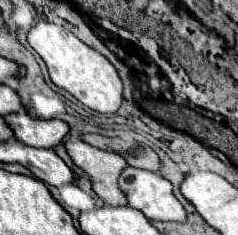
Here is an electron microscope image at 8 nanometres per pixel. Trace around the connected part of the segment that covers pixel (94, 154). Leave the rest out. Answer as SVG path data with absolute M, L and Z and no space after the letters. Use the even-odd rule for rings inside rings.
M85 141L65 143L71 159L91 177L95 193L107 205L127 205L127 195L119 187L119 175L127 167L123 155L97 149Z

